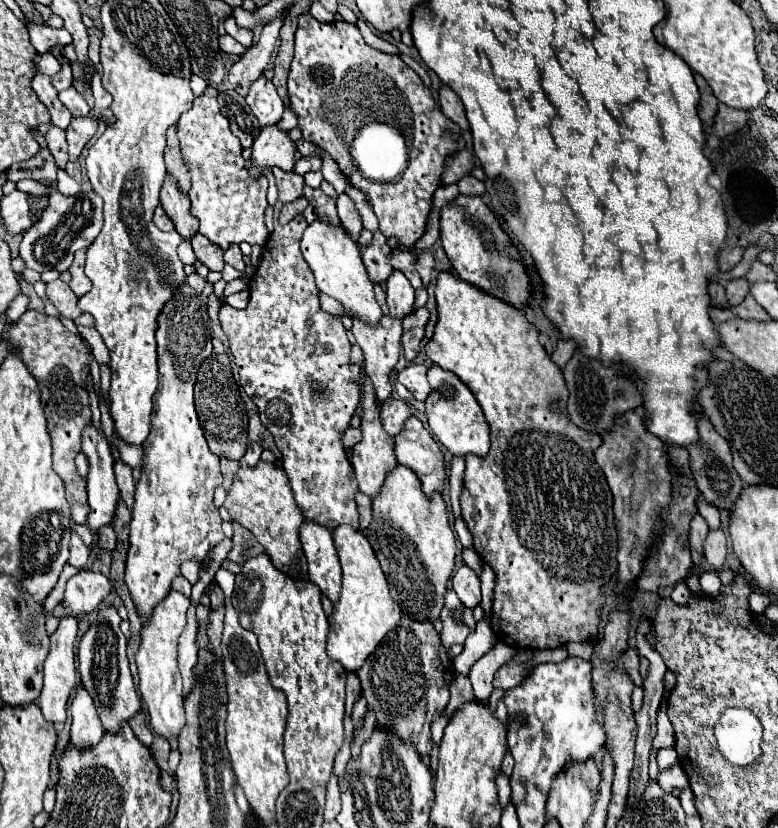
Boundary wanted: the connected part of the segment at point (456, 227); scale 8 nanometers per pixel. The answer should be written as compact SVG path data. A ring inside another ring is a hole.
M456 196L440 210L440 240L456 274L482 288L484 292L522 308L528 300L528 274L524 272L518 250L500 228L494 212L480 196Z

